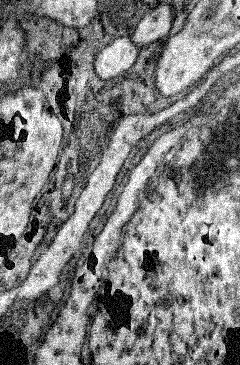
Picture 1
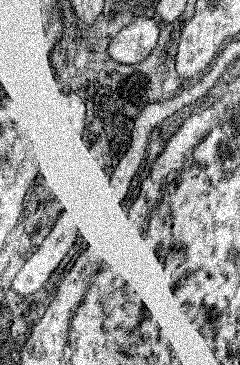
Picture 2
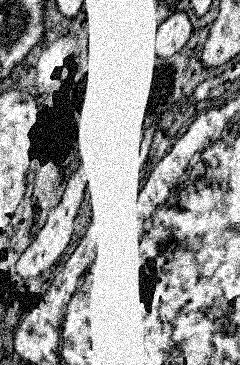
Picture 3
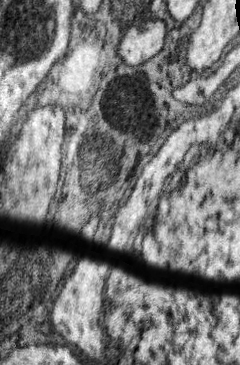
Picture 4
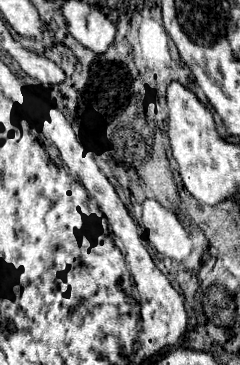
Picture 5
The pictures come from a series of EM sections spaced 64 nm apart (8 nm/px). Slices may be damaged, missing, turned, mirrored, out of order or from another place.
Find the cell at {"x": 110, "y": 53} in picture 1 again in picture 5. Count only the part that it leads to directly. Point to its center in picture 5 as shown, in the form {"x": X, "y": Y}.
{"x": 89, "y": 27}

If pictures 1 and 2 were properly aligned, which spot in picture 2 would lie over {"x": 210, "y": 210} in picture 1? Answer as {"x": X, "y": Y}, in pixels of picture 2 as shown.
{"x": 235, "y": 198}

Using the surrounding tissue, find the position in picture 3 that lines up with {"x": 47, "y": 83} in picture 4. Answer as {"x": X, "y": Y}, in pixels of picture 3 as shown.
{"x": 26, "y": 70}

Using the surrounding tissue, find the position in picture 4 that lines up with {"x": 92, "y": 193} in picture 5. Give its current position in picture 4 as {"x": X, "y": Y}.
{"x": 145, "y": 213}

